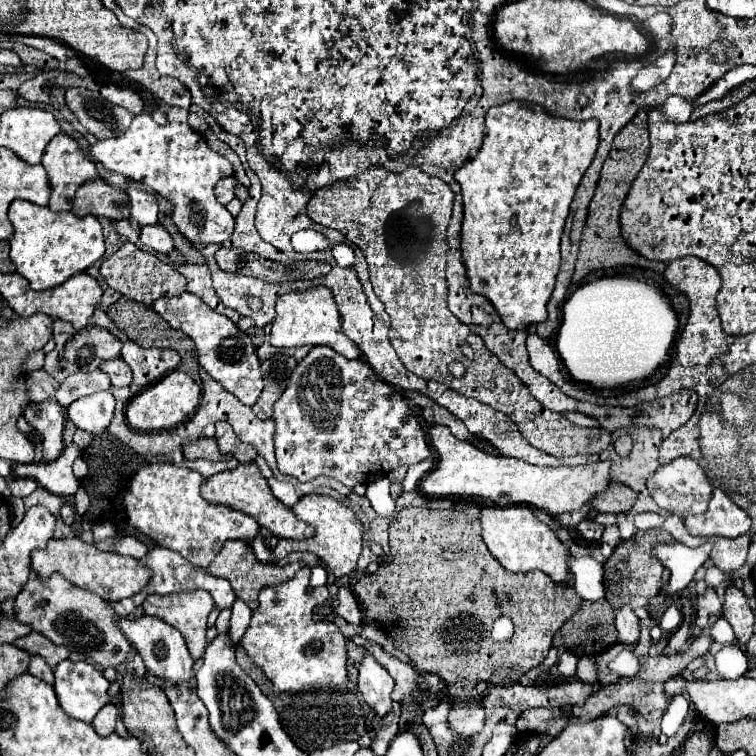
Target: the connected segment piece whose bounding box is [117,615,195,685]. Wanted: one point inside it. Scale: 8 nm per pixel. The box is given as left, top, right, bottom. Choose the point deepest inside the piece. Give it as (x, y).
(163, 649)

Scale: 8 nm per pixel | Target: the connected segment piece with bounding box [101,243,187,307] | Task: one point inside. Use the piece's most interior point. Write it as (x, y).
(138, 275)

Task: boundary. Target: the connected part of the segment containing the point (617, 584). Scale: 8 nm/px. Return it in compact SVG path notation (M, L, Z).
M649 529L649 531L637 531L631 539L621 541L613 555L605 561L605 599L611 603L613 609L619 609L623 605L629 605L631 609L645 607L651 597L655 597L663 585L663 563L653 555L653 549L661 543L673 543L675 539L671 533L663 529Z

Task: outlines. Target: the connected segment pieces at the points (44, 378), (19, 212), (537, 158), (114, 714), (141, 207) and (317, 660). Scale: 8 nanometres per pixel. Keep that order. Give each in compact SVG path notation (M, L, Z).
M39 369L39 371L33 371L27 375L27 397L29 397L29 401L39 403L39 401L45 401L53 395L55 395L55 385L53 385L53 377L49 377L49 373Z
M17 199L9 207L9 221L15 229L11 239L11 261L15 263L17 273L25 275L35 291L65 283L69 277L83 273L105 253L103 229L93 215L77 217L65 211L53 213L49 207Z
M509 101L497 107L491 107L487 111L485 117L485 137L483 137L483 145L479 149L479 153L467 161L461 169L455 171L455 179L461 185L461 195L463 195L463 205L465 205L465 217L463 217L463 261L467 265L467 277L469 277L469 285L475 293L487 297L497 313L501 315L501 321L509 327L509 329L525 329L531 323L541 323L547 317L547 301L553 293L555 287L555 277L559 273L559 243L561 243L561 235L563 235L563 227L565 227L565 219L569 215L569 205L573 201L575 189L583 177L583 173L587 171L587 167L591 165L595 153L599 147L599 121L597 119L589 119L589 121L573 121L573 119L563 119L563 117L555 117L549 111L545 111L541 105L533 105L533 103L519 103L519 101Z
M107 703L101 713L97 713L97 717L93 719L93 727L101 737L107 737L111 733L115 733L115 725L119 719L119 709L113 703Z
M129 187L127 195L131 201L131 219L135 219L139 225L151 225L157 221L157 201L151 193Z
M301 567L293 579L265 587L259 593L259 609L241 639L249 657L263 669L279 691L331 691L347 683L345 637L333 621L313 621L313 609L329 599L327 587L309 585L311 567Z

